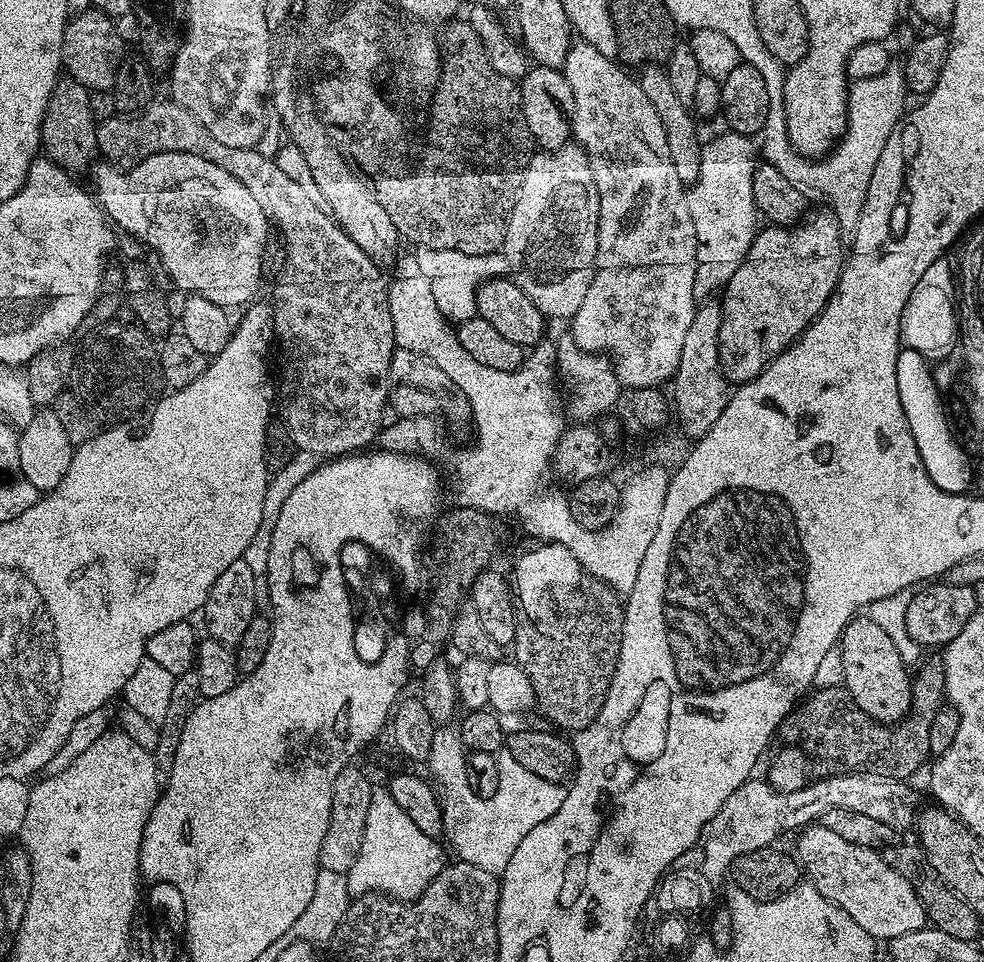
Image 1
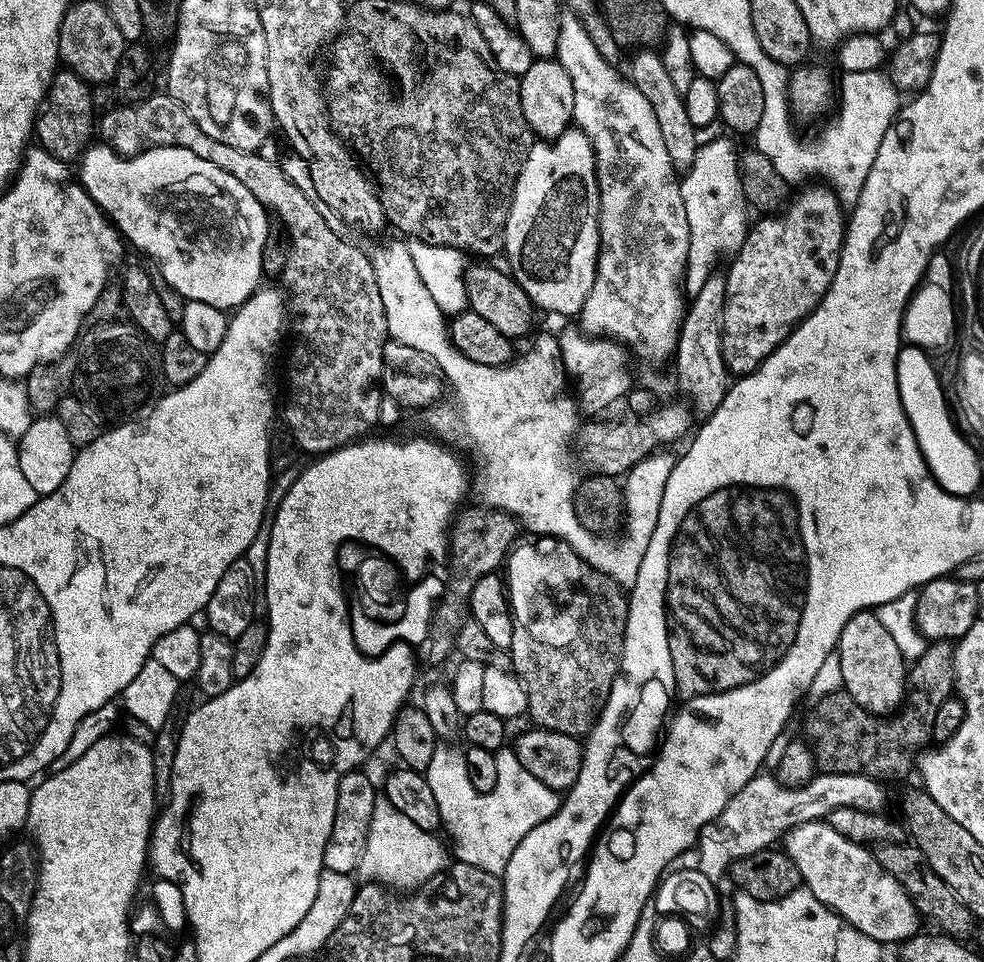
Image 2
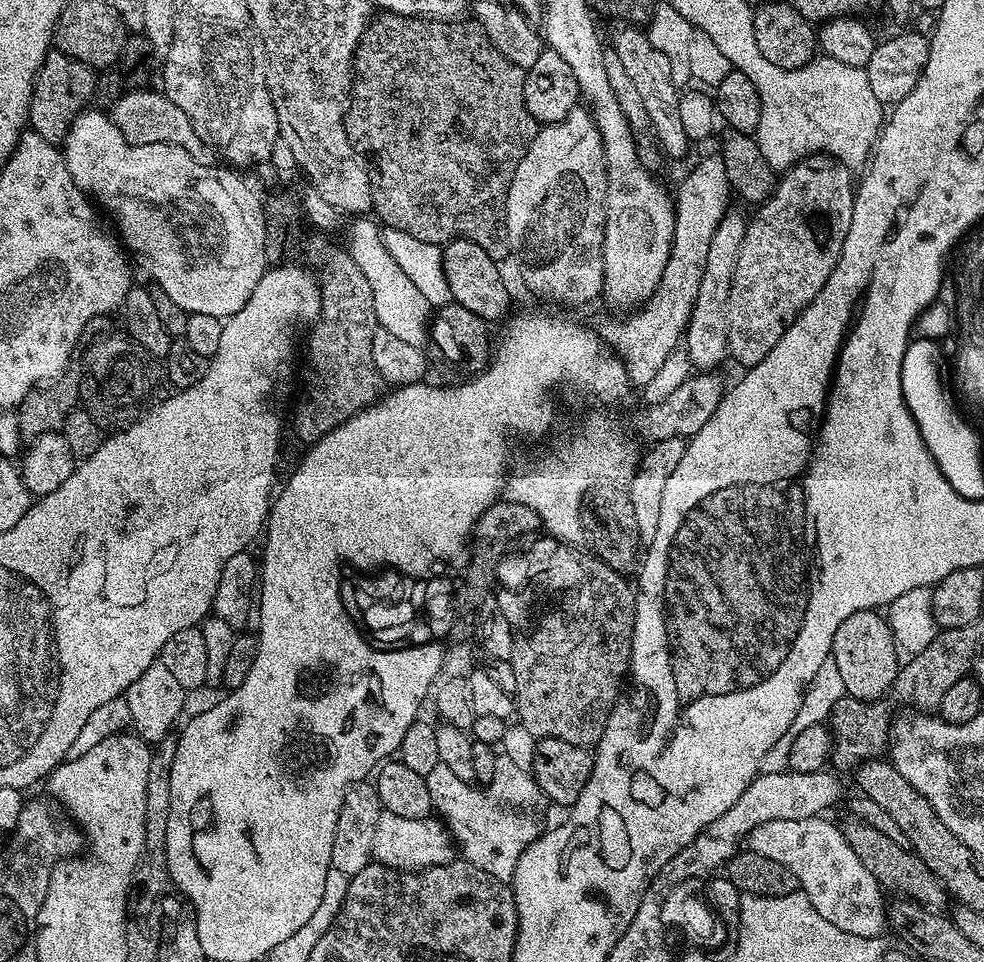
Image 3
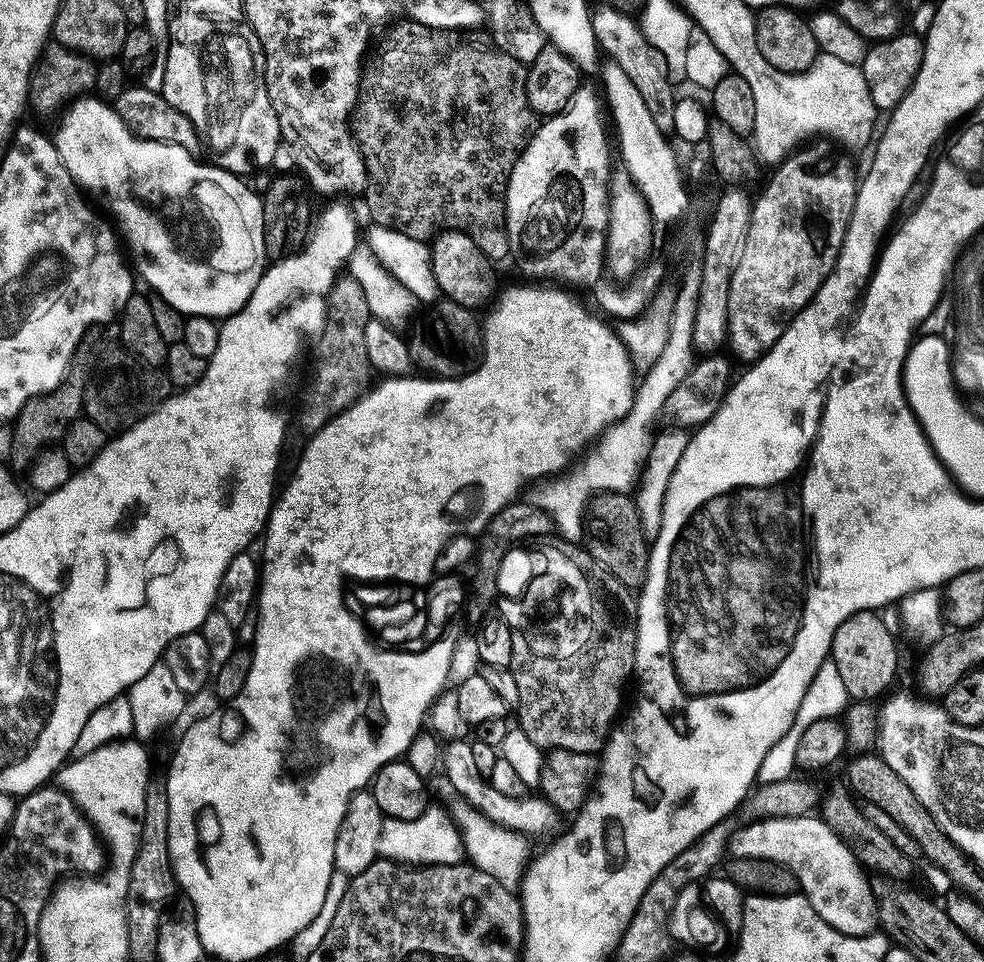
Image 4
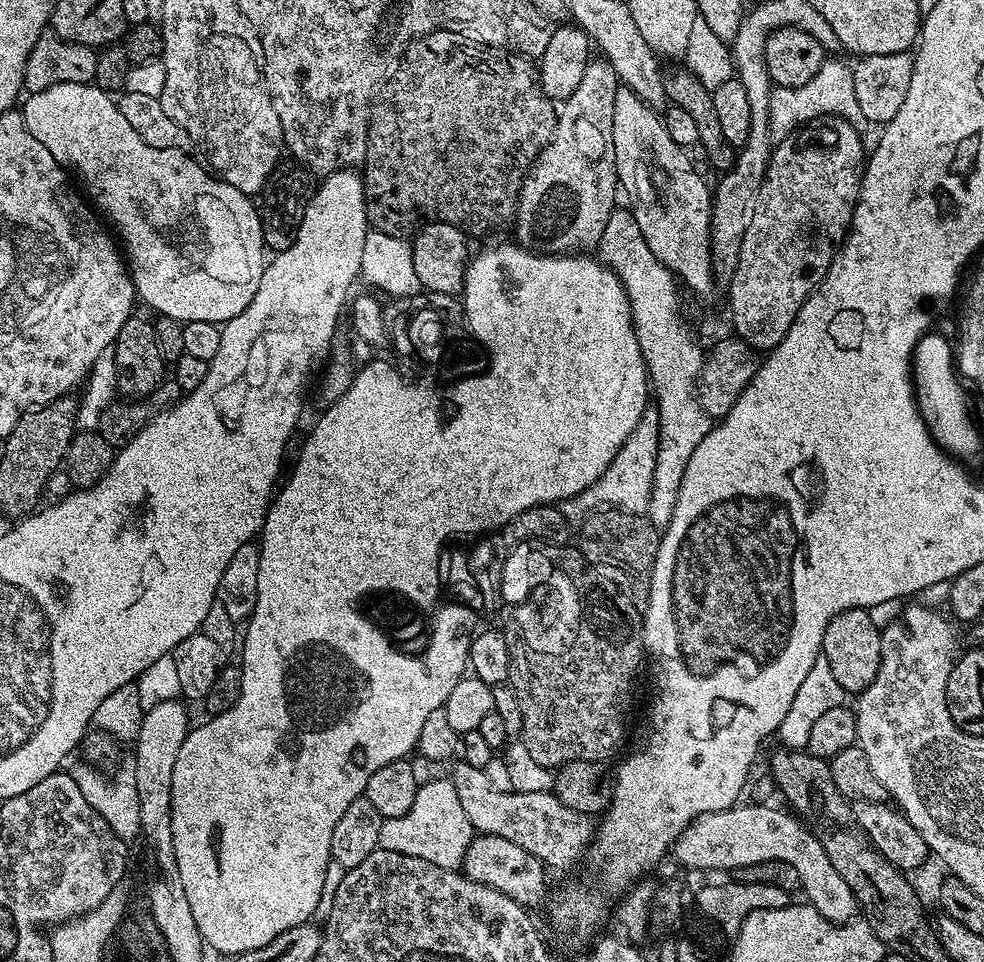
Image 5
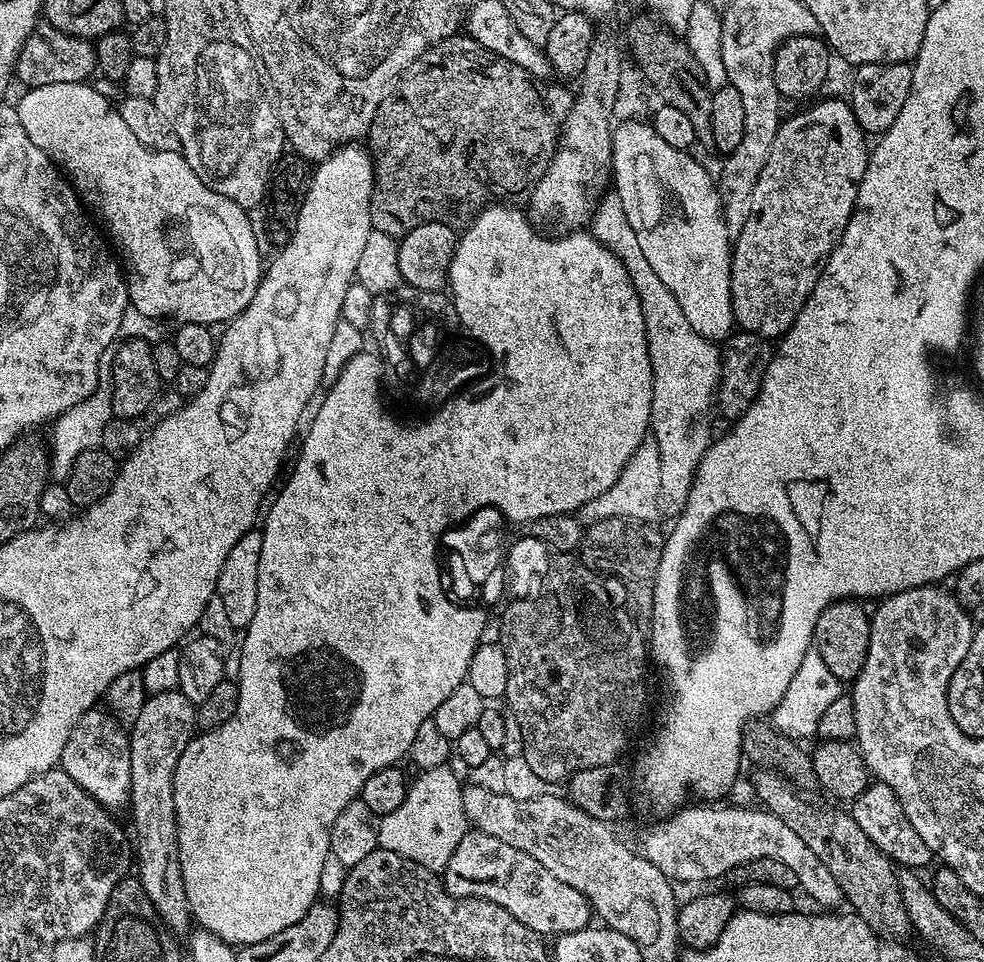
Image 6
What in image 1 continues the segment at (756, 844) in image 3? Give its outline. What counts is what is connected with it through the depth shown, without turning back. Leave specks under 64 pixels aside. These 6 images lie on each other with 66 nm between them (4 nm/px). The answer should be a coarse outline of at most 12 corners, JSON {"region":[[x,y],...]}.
{"region":[[825,826],[795,851],[824,897],[877,941],[926,924],[913,881]]}

